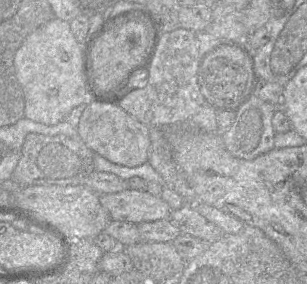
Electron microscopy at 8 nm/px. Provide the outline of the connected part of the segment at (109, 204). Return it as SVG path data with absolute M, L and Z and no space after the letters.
M125 189L117 193L100 195L100 203L111 220L134 224L167 219L171 207L160 197L146 190Z

